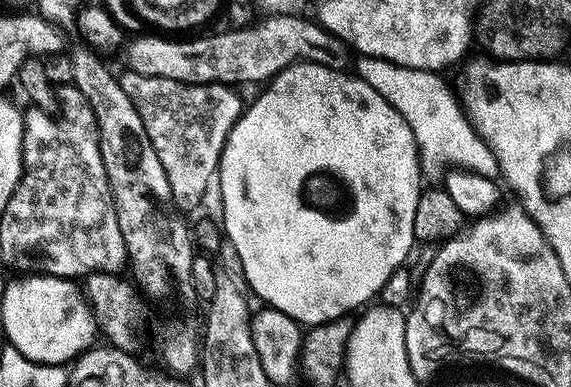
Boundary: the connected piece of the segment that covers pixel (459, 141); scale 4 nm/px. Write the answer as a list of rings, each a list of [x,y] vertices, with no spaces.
[[[363,55],[356,57],[355,74],[360,80],[367,82],[367,86],[379,90],[379,94],[383,94],[383,98],[387,98],[387,102],[391,102],[391,106],[395,106],[399,114],[403,114],[407,126],[411,126],[421,166],[426,173],[450,164],[448,167],[453,170],[474,172],[490,178],[498,175],[495,154],[471,126],[465,109],[461,107],[458,93],[454,89],[452,92],[445,85],[444,75],[399,66],[378,56]]]

